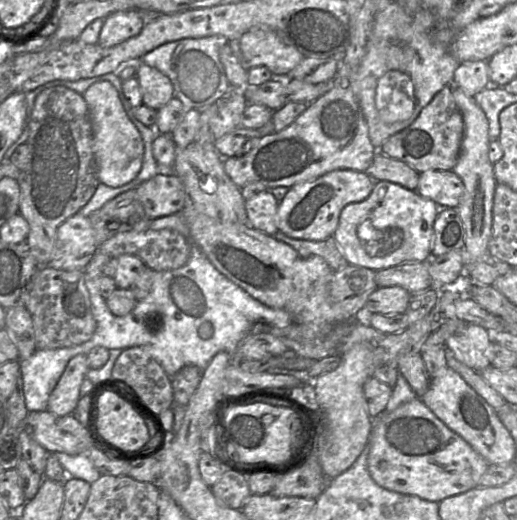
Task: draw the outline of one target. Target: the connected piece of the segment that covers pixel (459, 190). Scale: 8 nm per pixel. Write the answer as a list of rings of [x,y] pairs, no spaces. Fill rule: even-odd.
[[[429,170],[420,173],[417,192],[440,208],[457,209],[464,194],[464,184],[452,170]]]

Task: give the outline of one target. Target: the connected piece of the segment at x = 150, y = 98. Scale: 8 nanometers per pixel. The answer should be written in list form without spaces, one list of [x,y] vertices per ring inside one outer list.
[[[138,61],[135,77],[139,82],[143,105],[159,110],[175,97],[172,82],[158,69]]]

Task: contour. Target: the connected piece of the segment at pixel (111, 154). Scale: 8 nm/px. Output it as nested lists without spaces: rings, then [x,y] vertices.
[[[107,81],[92,84],[83,94],[93,122],[93,152],[98,165],[100,183],[120,187],[132,181],[140,172],[144,143],[127,116],[115,87]]]

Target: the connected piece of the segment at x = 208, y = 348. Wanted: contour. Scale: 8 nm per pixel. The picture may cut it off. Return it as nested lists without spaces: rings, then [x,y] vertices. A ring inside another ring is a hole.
[[[191,243],[190,257],[185,265],[167,271],[154,271],[149,294],[137,301],[133,310],[125,316],[115,316],[109,310],[106,300],[99,291],[99,278],[103,266],[111,259],[108,255],[96,252],[84,269],[84,280],[89,292],[92,313],[97,327],[90,340],[79,344],[86,345],[92,341],[93,346],[107,349],[126,349],[141,346],[162,366],[169,377],[173,377],[185,366],[194,365],[205,369],[212,358],[220,351],[233,356],[238,344],[251,333],[257,323],[284,328],[293,323],[293,317],[283,309],[268,307],[250,296],[246,291],[221,274],[209,261],[201,249]]]

